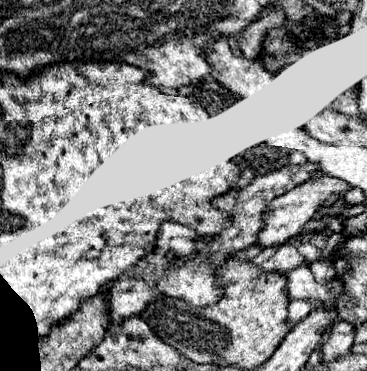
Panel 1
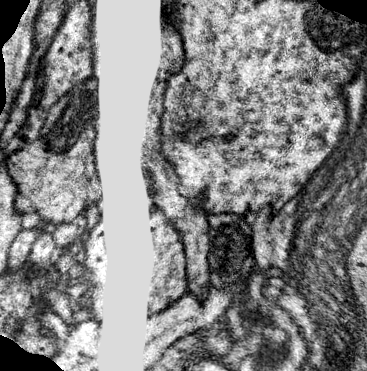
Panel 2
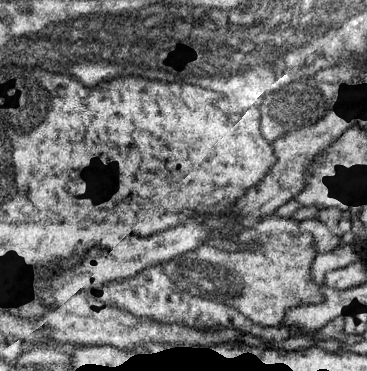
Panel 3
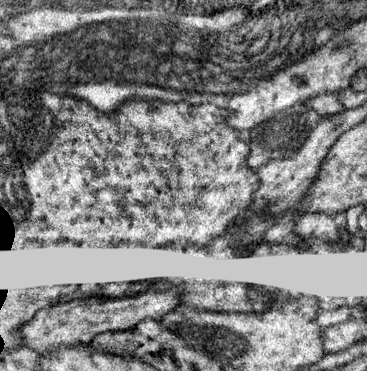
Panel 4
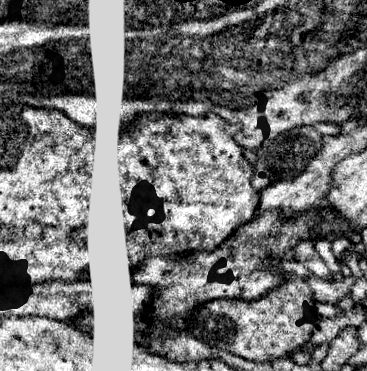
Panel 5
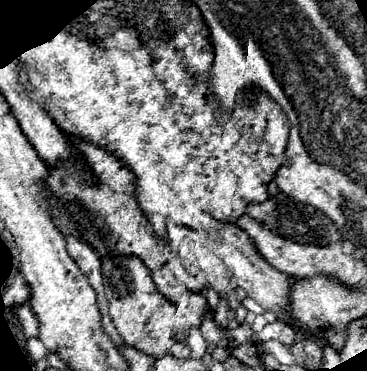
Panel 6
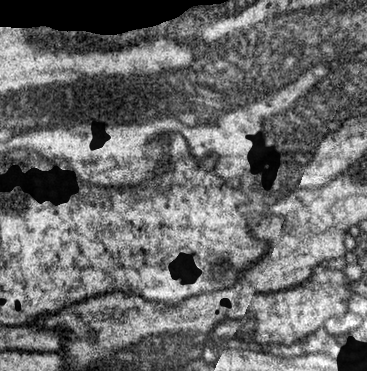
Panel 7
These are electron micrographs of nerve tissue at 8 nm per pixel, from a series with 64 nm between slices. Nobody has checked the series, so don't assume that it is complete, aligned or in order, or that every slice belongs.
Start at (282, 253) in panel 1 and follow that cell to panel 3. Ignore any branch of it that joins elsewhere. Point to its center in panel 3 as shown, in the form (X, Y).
(325, 241)

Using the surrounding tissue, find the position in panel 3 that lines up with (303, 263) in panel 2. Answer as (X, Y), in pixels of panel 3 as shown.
(248, 51)

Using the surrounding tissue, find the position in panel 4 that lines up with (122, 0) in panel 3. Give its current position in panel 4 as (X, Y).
(123, 7)

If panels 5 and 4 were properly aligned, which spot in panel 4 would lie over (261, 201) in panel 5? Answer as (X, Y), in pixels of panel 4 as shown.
(263, 182)

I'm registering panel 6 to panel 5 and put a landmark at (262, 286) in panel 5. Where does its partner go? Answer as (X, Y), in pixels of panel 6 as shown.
(172, 285)

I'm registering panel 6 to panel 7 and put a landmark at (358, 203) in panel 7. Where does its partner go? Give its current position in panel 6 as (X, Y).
(282, 307)

